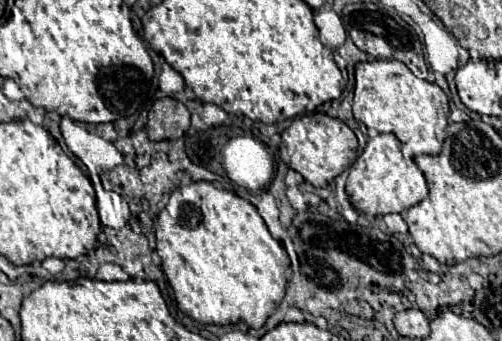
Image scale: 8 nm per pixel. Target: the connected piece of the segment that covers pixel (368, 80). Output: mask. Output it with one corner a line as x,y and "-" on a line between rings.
376,60
356,66
356,88
352,100
352,112
356,122
374,128
376,132
390,132
402,142
404,158
416,158
420,154
438,154
444,144
444,132
448,124
449,99
438,84
416,78
408,66
400,60

